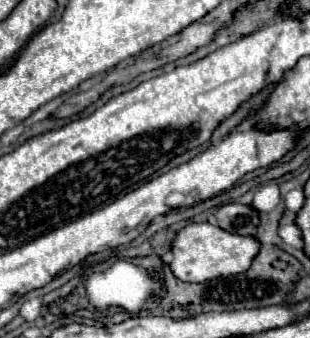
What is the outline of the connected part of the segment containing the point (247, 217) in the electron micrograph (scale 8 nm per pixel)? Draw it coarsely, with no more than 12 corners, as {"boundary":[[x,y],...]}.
{"boundary":[[224,204],[216,224],[232,234],[254,236],[258,212],[244,204]]}

